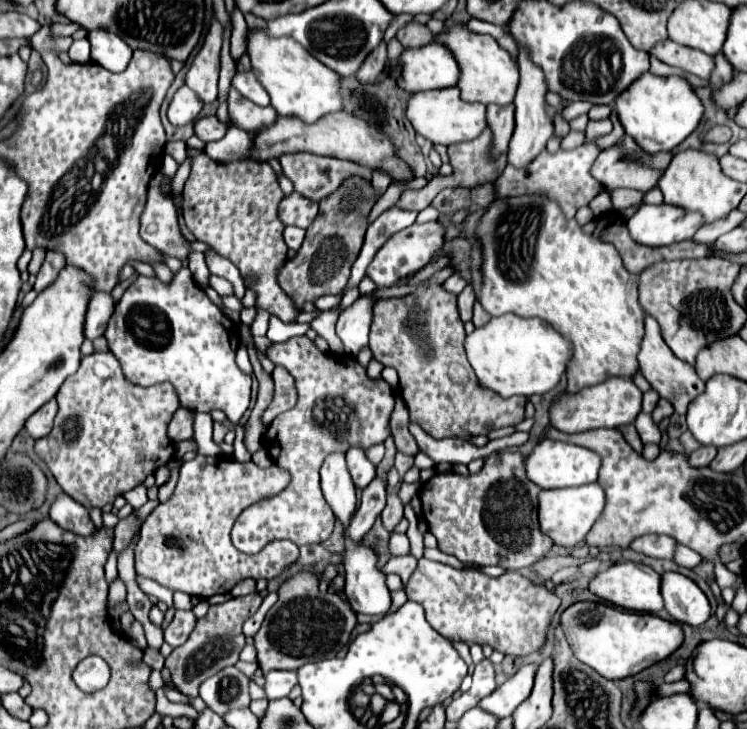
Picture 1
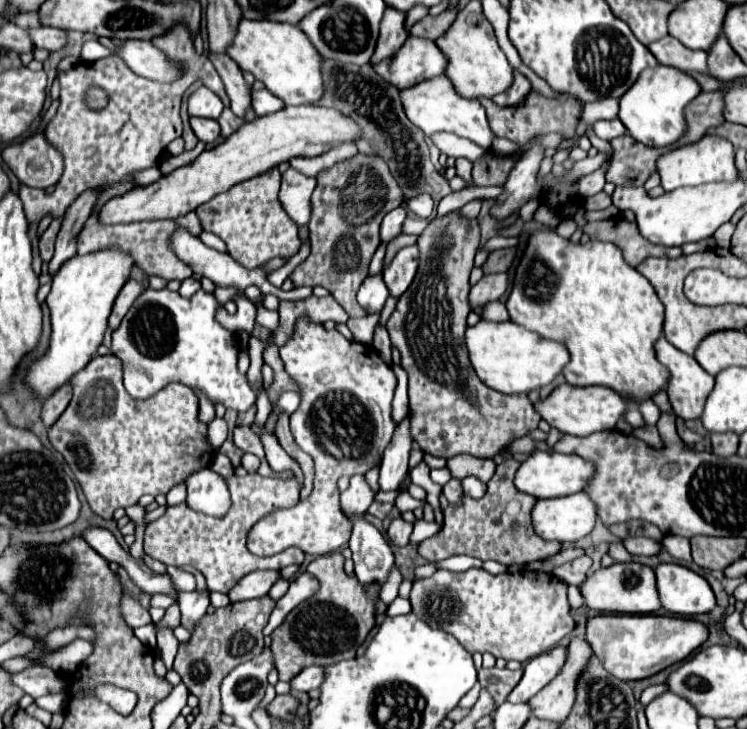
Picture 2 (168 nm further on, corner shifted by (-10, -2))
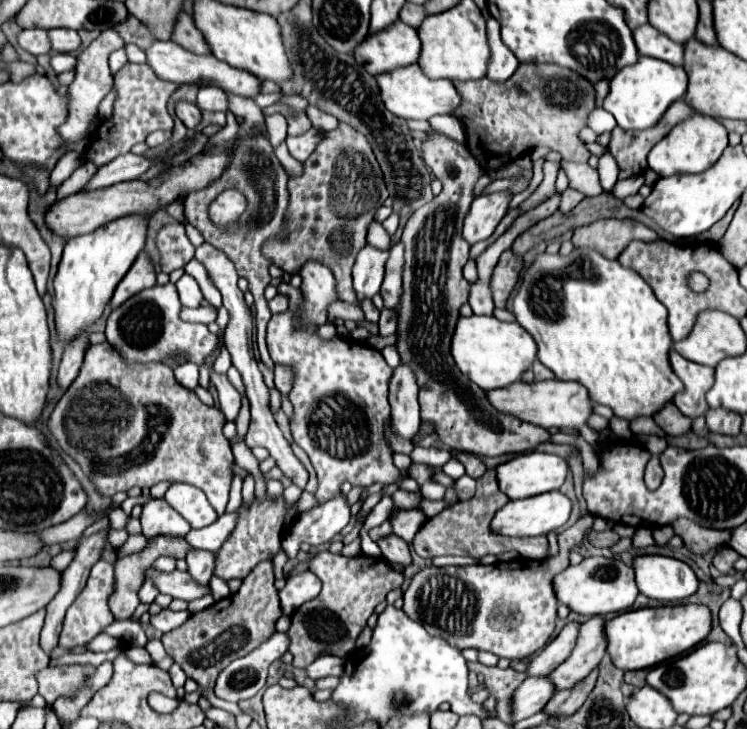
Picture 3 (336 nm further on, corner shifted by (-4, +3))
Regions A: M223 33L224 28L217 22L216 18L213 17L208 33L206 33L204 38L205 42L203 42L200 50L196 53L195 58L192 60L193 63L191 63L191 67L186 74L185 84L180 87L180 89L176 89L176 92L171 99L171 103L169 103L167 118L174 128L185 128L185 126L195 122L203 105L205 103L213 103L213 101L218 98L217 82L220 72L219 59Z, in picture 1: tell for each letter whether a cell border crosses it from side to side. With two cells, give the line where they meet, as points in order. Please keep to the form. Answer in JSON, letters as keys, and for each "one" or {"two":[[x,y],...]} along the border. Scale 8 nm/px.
{"A":{"two":[[184,85],[188,86],[203,104]]}}

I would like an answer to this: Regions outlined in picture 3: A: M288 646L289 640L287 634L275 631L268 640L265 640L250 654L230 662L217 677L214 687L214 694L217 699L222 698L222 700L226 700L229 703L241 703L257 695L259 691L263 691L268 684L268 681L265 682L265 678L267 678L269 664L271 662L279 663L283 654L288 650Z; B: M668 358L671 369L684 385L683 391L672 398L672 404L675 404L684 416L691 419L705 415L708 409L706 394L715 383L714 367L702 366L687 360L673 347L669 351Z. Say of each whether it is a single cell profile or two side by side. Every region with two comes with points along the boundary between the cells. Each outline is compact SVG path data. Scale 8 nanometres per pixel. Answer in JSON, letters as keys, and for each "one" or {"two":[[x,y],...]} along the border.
{"A":"one","B":"one"}

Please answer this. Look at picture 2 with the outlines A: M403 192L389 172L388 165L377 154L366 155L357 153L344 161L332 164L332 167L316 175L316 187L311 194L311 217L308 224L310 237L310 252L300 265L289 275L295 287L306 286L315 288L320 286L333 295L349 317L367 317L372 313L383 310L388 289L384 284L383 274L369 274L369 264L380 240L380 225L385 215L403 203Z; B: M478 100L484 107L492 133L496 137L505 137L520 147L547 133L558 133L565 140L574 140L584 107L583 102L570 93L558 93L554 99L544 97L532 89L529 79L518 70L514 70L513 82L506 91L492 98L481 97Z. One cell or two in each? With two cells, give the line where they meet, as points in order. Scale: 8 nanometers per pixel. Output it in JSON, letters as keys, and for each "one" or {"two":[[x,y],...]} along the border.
{"A":{"two":[[368,275],[357,289],[356,300],[370,313]]},"B":{"two":[[532,90],[516,105],[501,106],[492,97]]}}

